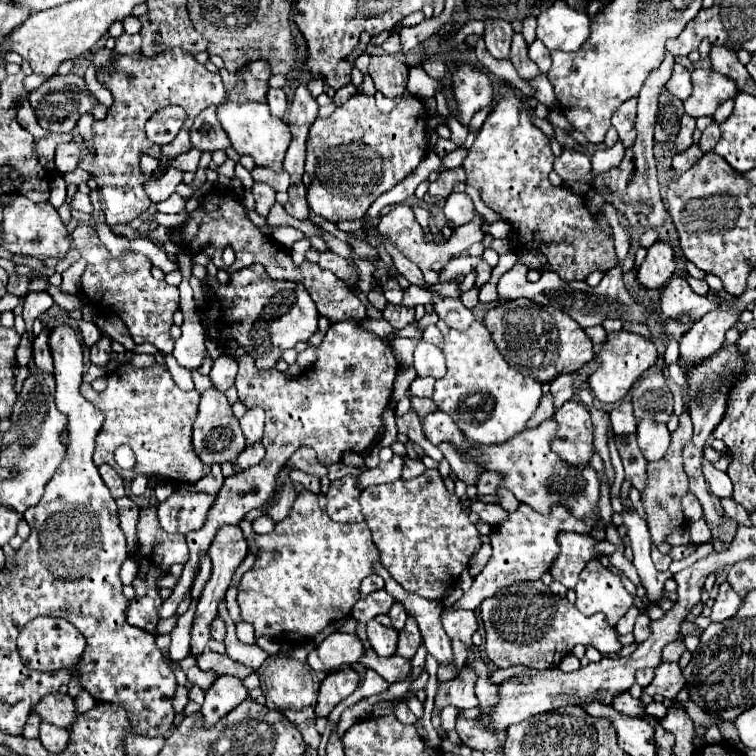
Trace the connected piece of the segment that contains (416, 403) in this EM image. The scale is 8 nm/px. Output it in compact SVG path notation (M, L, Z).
M412 397L412 409L422 417L426 417L428 413L436 411L436 405L432 403L432 399L418 399L418 397Z

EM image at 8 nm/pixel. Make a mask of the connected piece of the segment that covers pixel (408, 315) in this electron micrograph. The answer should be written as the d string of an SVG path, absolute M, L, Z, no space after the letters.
M388 303L382 315L394 329L404 329L406 325L410 325L414 321L414 309L412 307L404 307L404 305Z

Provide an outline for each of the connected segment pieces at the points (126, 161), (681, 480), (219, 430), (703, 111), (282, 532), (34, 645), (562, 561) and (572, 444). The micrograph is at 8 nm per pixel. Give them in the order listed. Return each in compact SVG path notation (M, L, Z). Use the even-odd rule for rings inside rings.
M180 47L162 51L154 57L146 57L142 53L118 55L116 51L110 49L98 49L92 57L92 63L96 69L98 83L112 93L114 103L104 121L94 121L92 125L94 139L90 143L88 141L82 143L84 151L80 157L80 167L96 179L106 223L114 227L120 223L134 221L140 213L144 213L152 205L150 197L144 191L144 183L148 179L140 171L138 165L140 157L142 155L156 157L158 169L164 173L170 159L188 153L192 149L190 127L196 115L200 115L210 105L222 103L226 91L218 73L210 73L204 65L196 63L192 53ZM166 105L180 105L188 113L188 117L172 143L156 145L146 137L144 123L152 117L154 111Z
M684 413L680 417L680 427L672 433L672 445L670 445L666 457L656 463L648 463L648 485L646 485L646 491L642 493L642 501L644 501L644 509L648 513L650 535L656 545L662 543L674 529L678 529L686 521L684 513L682 513L682 505L680 505L682 495L688 491L688 477L682 467L682 447L690 437L692 437L692 421L690 421L690 415Z
M208 389L200 397L198 417L194 421L194 449L206 465L234 461L238 457L238 453L244 449L244 433L240 429L240 423L232 413L232 407L226 401L226 395L216 389Z
M696 69L692 71L692 95L684 101L684 111L690 117L714 115L716 107L738 93L736 85L716 71Z
M306 489L298 493L292 513L276 523L272 533L256 535L254 541L258 547L258 559L254 567L242 575L238 585L240 617L254 627L256 637L266 635L280 643L288 643L290 637L312 639L330 623L344 619L360 597L362 579L372 573L372 563L378 559L378 549L372 543L370 529L364 521L352 525L334 523L326 511L318 507L318 497Z
M36 617L18 635L18 653L22 663L28 669L44 673L56 673L60 669L74 667L80 661L80 655L84 653L84 647L84 635L72 623L56 617Z
M562 531L558 535L558 545L560 553L550 567L550 575L554 581L560 581L566 589L574 589L584 565L590 559L598 557L596 539L592 535Z
M566 401L554 415L558 423L556 437L552 439L552 451L576 469L584 469L590 457L596 453L592 445L592 421L588 409L578 401Z

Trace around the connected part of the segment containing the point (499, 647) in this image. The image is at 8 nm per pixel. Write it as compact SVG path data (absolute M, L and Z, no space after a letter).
M540 579L538 581L524 581L524 583L516 583L514 587L508 589L500 589L496 593L496 597L486 599L480 605L480 615L484 621L484 629L486 629L486 655L488 659L498 667L498 669L508 669L514 665L528 665L528 667L536 667L536 669L552 669L558 667L560 661L574 649L574 645L592 645L596 647L602 655L608 653L618 653L622 651L622 643L618 641L618 633L616 627L608 625L604 615L596 613L596 615L582 615L574 603L570 603L568 599L560 599L556 597Z

